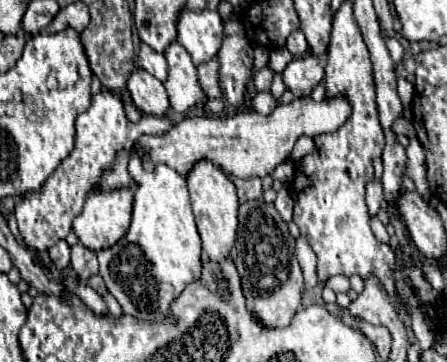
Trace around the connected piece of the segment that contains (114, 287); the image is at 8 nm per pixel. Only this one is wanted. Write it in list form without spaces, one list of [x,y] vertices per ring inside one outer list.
[[[136,151],[128,163],[128,171],[138,181],[132,225],[116,245],[98,253],[100,277],[126,315],[148,323],[176,323],[170,315],[170,303],[186,285],[200,277],[202,243],[190,207],[186,177],[168,165],[158,165],[156,171],[144,171],[140,155],[142,151]]]

